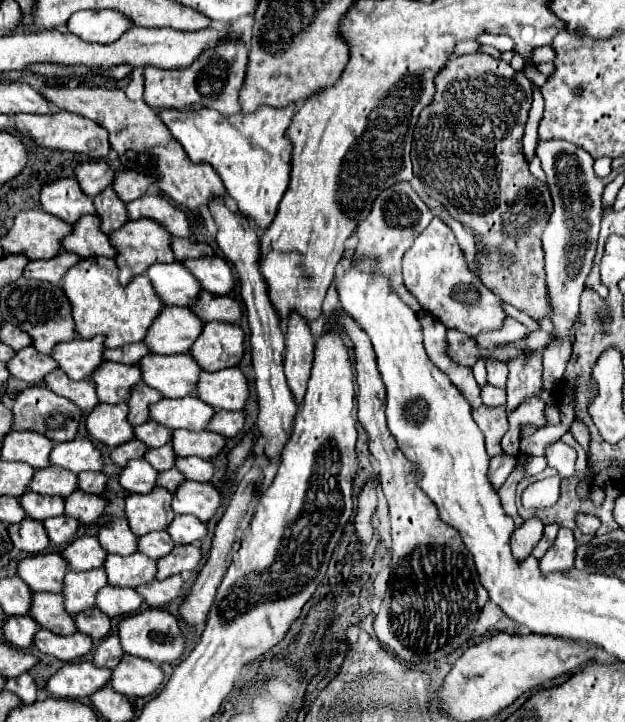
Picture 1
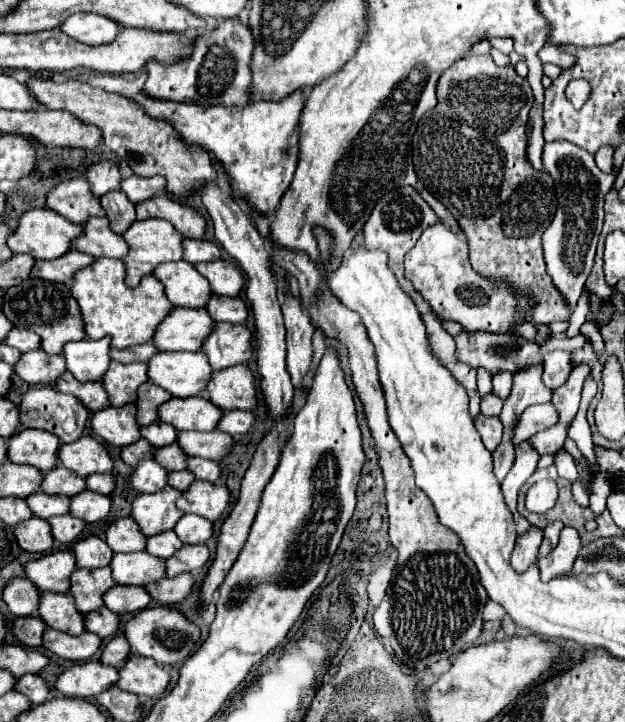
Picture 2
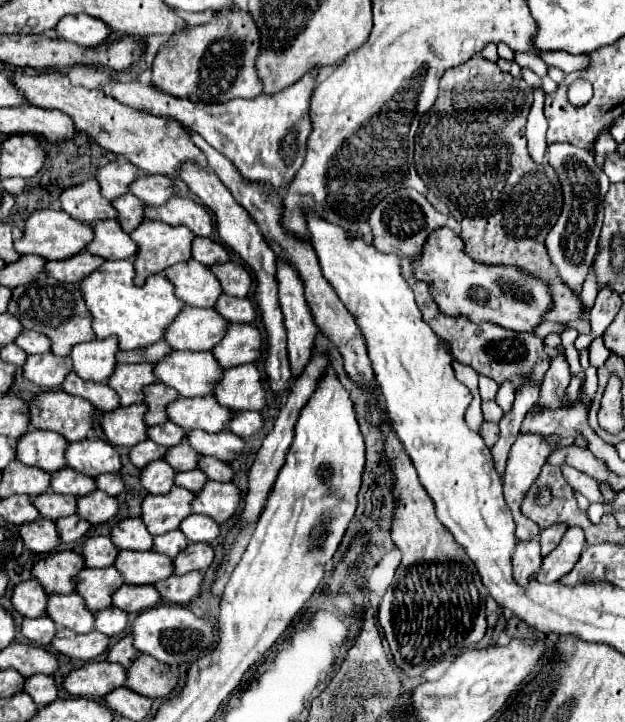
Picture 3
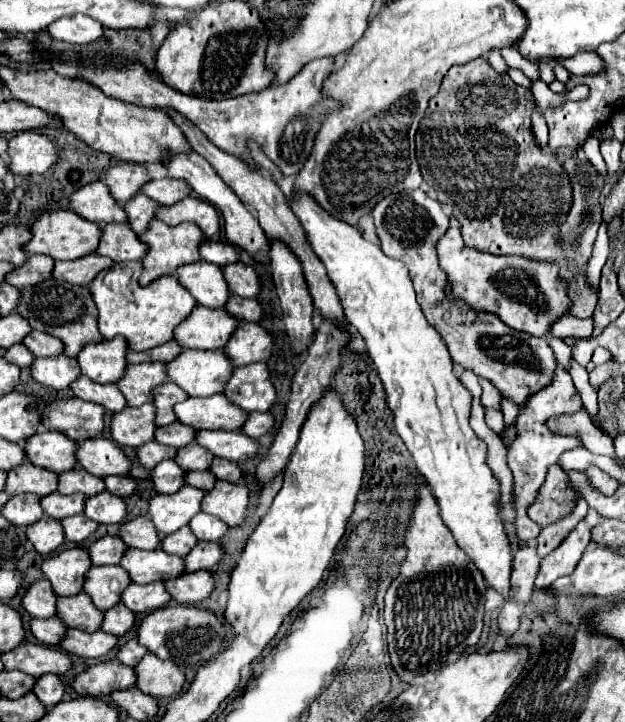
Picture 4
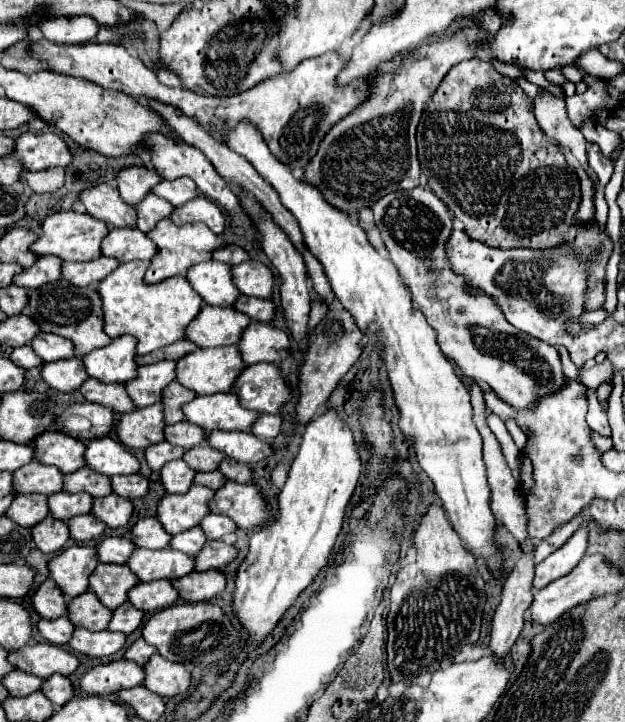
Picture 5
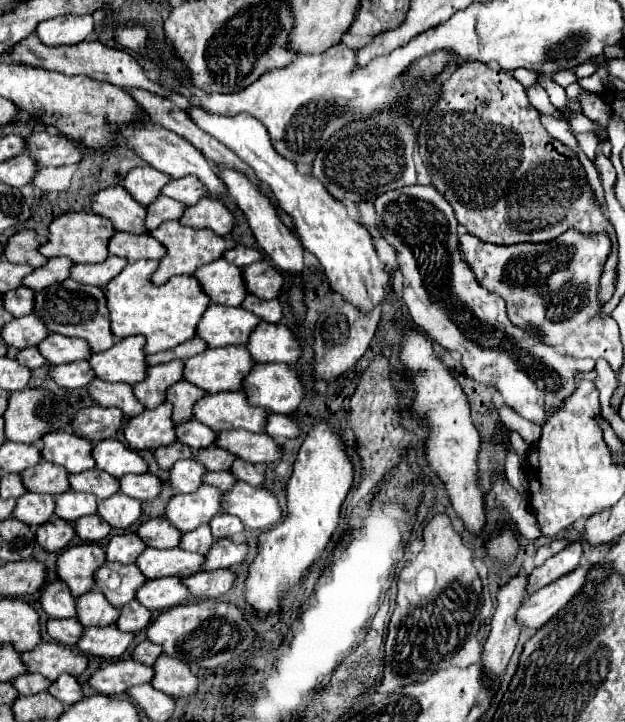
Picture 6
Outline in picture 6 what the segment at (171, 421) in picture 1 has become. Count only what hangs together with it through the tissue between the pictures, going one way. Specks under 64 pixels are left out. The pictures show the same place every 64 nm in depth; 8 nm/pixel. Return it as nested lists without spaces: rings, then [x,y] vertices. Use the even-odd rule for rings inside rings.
[[[216,392],[206,394],[194,404],[194,420],[208,424],[214,432],[220,430],[248,430],[262,432],[268,410],[248,404],[244,392]]]

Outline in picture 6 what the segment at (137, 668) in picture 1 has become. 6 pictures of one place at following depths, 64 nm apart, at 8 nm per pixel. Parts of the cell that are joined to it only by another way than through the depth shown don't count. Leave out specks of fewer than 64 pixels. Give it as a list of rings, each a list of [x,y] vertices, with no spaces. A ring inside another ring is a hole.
[[[160,654],[152,668],[154,668],[156,676],[152,676],[150,682],[156,690],[166,692],[172,698],[196,694],[198,678],[196,678],[196,674],[190,672],[190,668],[184,662]]]

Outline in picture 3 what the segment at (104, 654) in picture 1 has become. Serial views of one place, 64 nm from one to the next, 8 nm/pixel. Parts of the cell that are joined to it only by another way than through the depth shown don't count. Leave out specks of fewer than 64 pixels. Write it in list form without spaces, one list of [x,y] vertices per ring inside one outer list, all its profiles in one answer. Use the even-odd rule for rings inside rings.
[[[132,636],[120,638],[110,650],[108,650],[108,662],[118,662],[120,666],[128,668],[132,660],[138,656],[138,652],[132,646]]]

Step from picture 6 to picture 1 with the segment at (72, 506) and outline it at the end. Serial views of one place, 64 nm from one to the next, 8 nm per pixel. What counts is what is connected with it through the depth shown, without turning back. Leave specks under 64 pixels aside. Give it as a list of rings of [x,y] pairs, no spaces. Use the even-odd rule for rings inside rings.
[[[24,492],[24,496],[20,496],[20,506],[24,508],[28,518],[44,522],[46,518],[60,516],[64,512],[64,498],[44,496],[44,494],[36,494],[36,492]]]

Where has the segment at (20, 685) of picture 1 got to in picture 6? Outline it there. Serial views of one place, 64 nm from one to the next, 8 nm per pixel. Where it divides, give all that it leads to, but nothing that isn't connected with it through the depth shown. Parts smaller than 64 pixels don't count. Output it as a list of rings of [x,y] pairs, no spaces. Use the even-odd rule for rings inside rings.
[[[70,674],[58,676],[58,680],[48,686],[48,692],[52,696],[56,696],[64,706],[70,706],[82,698],[82,690],[80,690],[76,678]]]

